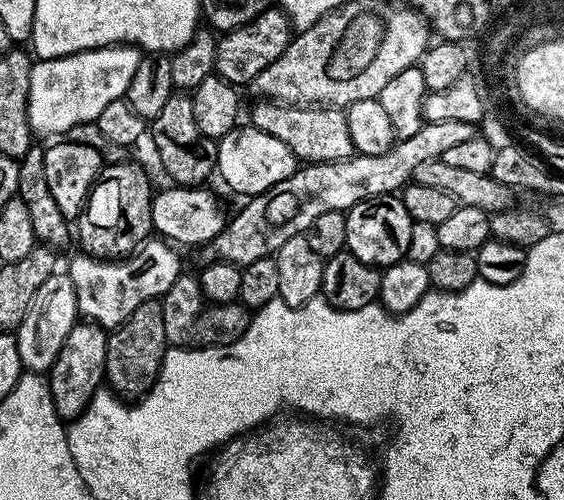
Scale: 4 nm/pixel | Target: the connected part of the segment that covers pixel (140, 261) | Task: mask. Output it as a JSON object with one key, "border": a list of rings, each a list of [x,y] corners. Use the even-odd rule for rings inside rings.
{"border":[[[148,239],[126,259],[96,259],[78,255],[71,261],[69,276],[77,299],[79,317],[114,331],[141,307],[141,303],[162,298],[180,280],[179,257],[166,240]]]}

